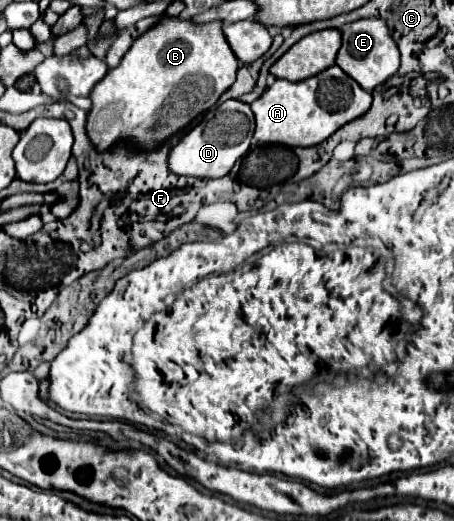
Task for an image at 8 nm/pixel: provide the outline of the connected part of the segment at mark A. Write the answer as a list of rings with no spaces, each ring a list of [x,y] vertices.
[[[337,65],[301,83],[277,79],[257,101],[251,103],[255,113],[255,139],[259,143],[281,143],[287,147],[313,147],[331,137],[345,123],[365,115],[371,107],[371,93],[361,89]]]

